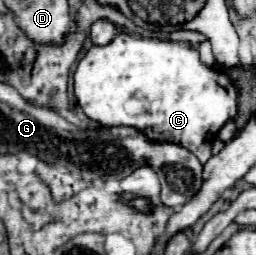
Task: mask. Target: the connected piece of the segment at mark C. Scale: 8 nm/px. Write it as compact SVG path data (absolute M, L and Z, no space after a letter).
M118 33L108 45L94 45L86 51L74 71L74 95L86 117L98 125L132 125L150 141L184 145L200 163L212 157L212 141L238 111L234 81L204 65L196 47L130 33Z

